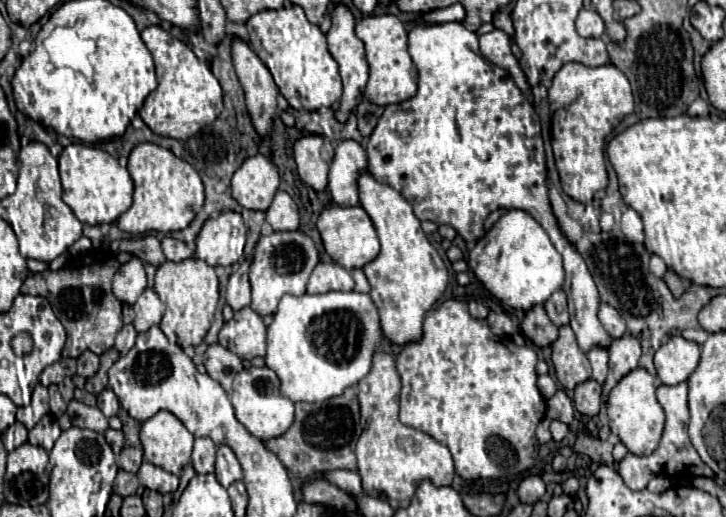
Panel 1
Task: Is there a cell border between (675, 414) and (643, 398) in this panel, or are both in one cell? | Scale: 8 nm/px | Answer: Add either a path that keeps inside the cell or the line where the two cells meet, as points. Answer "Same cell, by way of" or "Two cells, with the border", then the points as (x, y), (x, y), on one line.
Two cells, with the border (629, 452), (639, 456), (651, 455), (659, 445), (665, 423), (665, 413), (656, 399), (656, 389), (659, 384)

